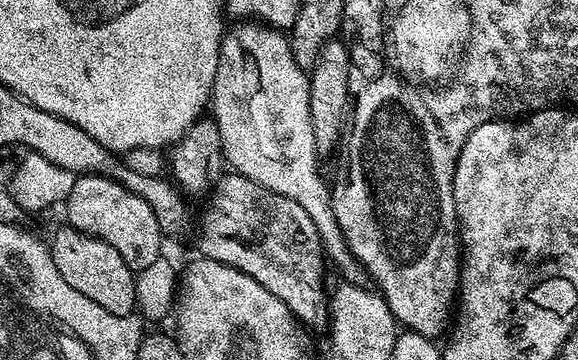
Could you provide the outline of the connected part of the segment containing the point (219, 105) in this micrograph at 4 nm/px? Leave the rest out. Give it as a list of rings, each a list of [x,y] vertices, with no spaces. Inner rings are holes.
[[[244,21],[236,26],[240,27],[233,31],[231,28],[220,40],[218,69],[210,96],[210,111],[220,134],[222,154],[229,164],[236,166],[233,167],[235,174],[244,175],[250,181],[302,205],[318,229],[327,258],[336,262],[336,267],[344,274],[342,276],[345,280],[359,280],[362,267],[352,255],[346,237],[334,217],[329,184],[320,176],[321,156],[316,149],[314,125],[310,121],[309,72],[298,65],[289,36],[283,30],[259,21]]]

